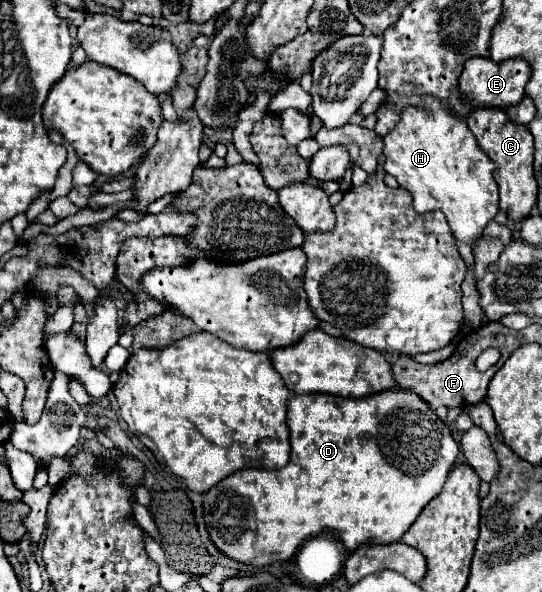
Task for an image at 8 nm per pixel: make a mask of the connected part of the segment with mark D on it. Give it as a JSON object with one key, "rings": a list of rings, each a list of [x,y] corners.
{"rings":[[[390,388],[390,390],[382,390],[382,392],[378,392],[374,396],[366,396],[366,398],[342,398],[342,396],[332,396],[332,394],[296,394],[288,402],[288,428],[290,428],[290,442],[292,442],[292,458],[282,470],[244,468],[240,472],[234,472],[226,480],[218,482],[214,488],[210,488],[204,494],[204,520],[208,526],[210,538],[218,546],[218,550],[222,550],[226,556],[230,556],[234,560],[240,560],[240,562],[246,562],[252,566],[266,566],[276,560],[288,560],[298,552],[298,548],[304,544],[304,540],[308,540],[316,534],[322,534],[324,530],[340,530],[338,538],[344,544],[344,548],[348,548],[350,552],[366,542],[382,542],[382,544],[396,542],[410,528],[410,524],[418,518],[422,508],[442,490],[442,486],[456,462],[456,456],[460,452],[460,446],[452,438],[450,426],[438,418],[438,414],[430,408],[430,404],[426,404],[426,400],[420,400],[418,394],[414,394],[406,388]]]}

